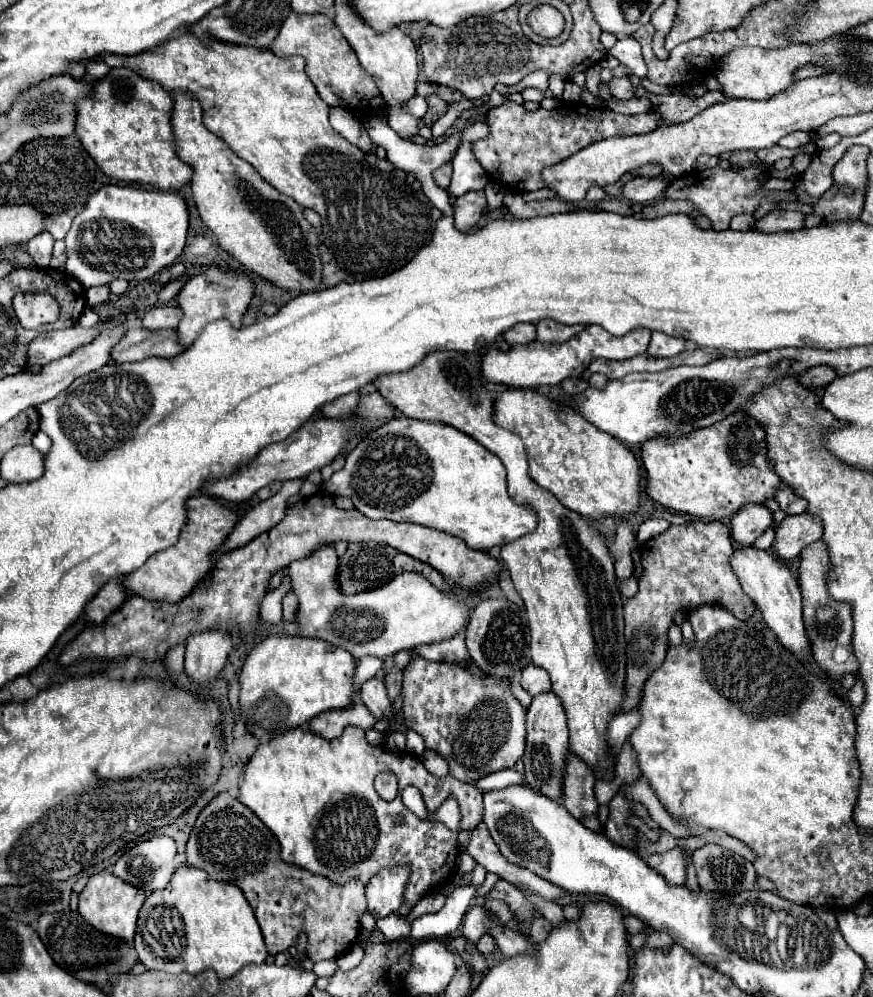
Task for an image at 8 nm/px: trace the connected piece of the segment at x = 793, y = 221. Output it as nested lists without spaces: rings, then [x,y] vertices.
[[[774,209],[756,221],[756,229],[762,233],[780,233],[780,231],[792,231],[802,227],[804,227],[804,215],[792,209],[786,211]]]

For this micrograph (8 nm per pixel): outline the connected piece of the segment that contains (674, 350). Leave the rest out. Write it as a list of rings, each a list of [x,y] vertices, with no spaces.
[[[662,331],[652,333],[648,355],[652,355],[652,357],[674,357],[682,351],[686,351],[684,339],[674,339],[672,335],[662,335]]]

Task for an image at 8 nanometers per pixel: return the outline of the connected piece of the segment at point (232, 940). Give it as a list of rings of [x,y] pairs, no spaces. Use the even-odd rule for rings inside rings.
[[[188,865],[180,867],[174,873],[174,879],[170,879],[166,889],[154,891],[146,897],[146,901],[140,909],[136,935],[138,935],[138,951],[136,951],[138,961],[150,971],[166,971],[172,975],[178,975],[178,973],[198,975],[206,969],[214,969],[220,979],[230,979],[242,967],[246,967],[250,963],[260,965],[268,957],[260,927],[258,927],[254,913],[252,913],[250,905],[246,903],[246,897],[242,895],[242,891],[238,887],[234,887],[232,883],[212,881],[212,879],[208,879],[206,871],[194,869]]]

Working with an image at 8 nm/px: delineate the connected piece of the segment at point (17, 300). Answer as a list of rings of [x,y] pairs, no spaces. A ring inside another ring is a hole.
[[[20,293],[12,299],[14,313],[24,329],[38,329],[58,319],[60,307],[54,297],[46,293]]]

